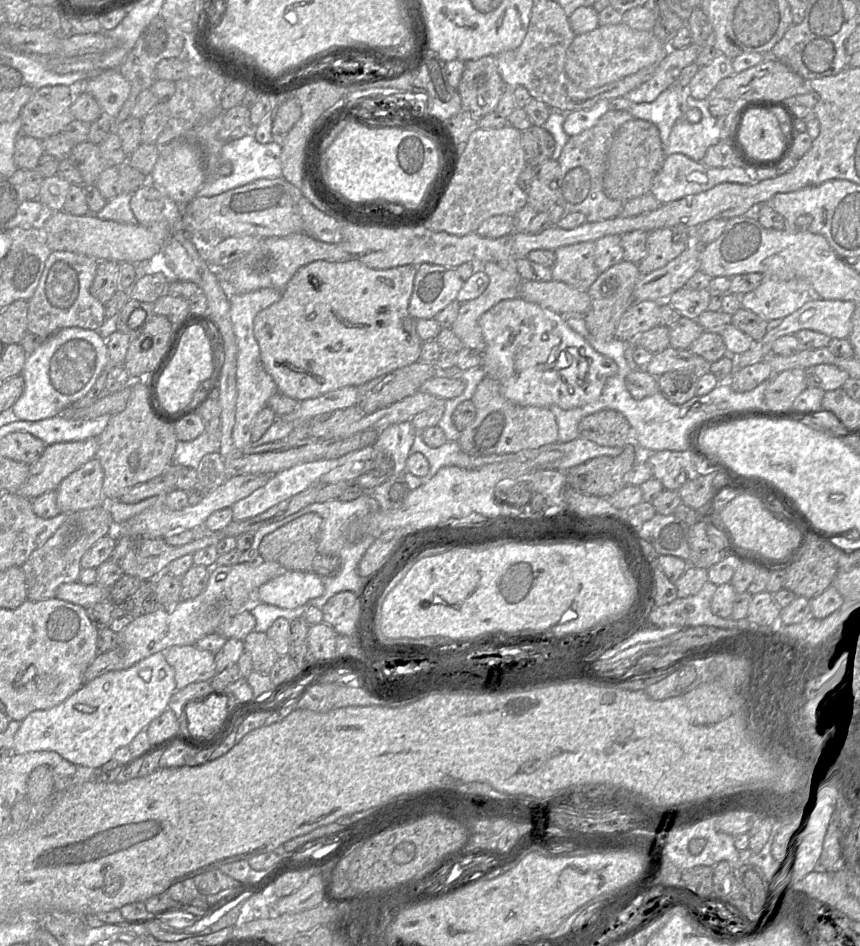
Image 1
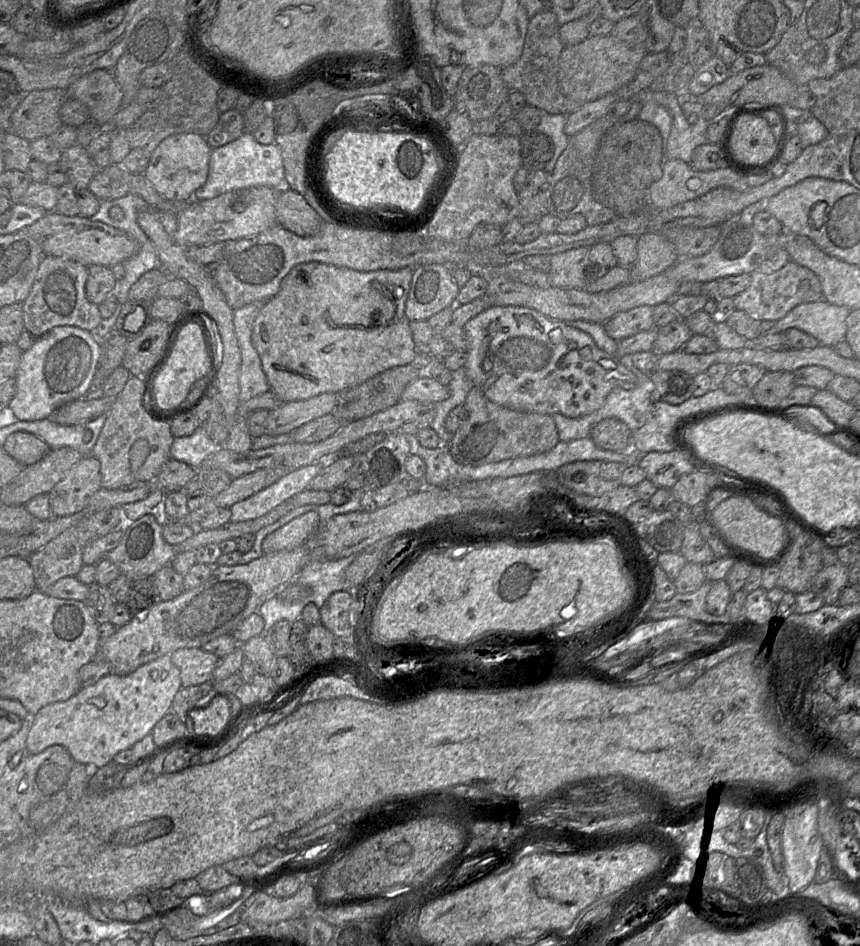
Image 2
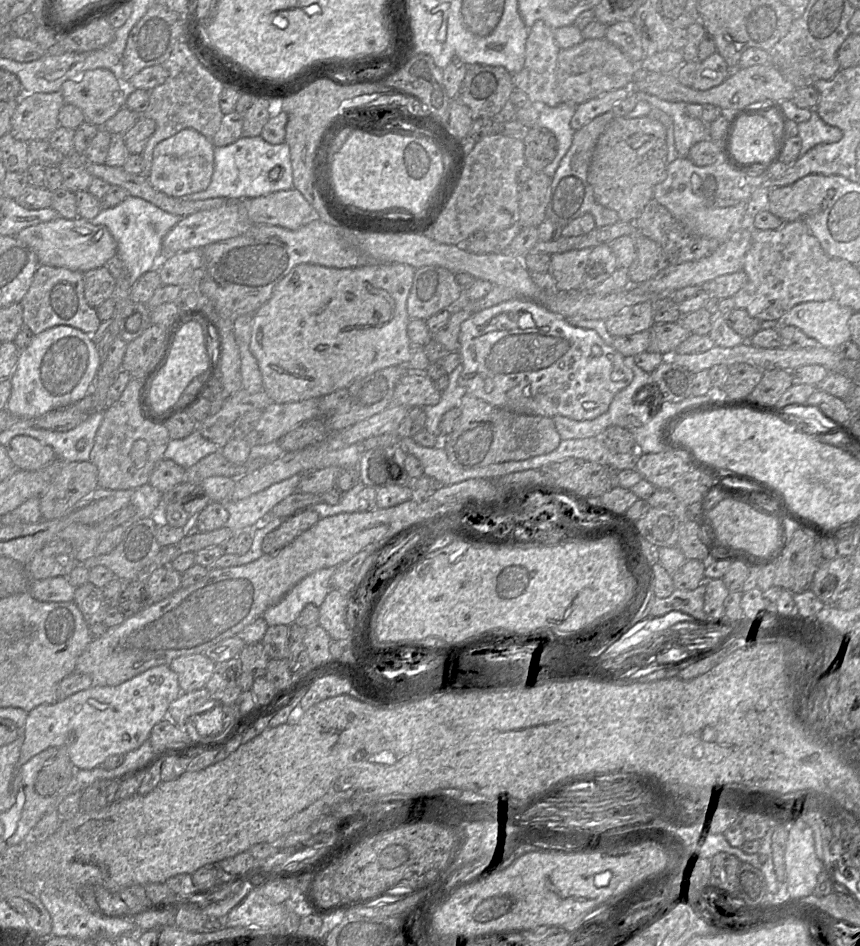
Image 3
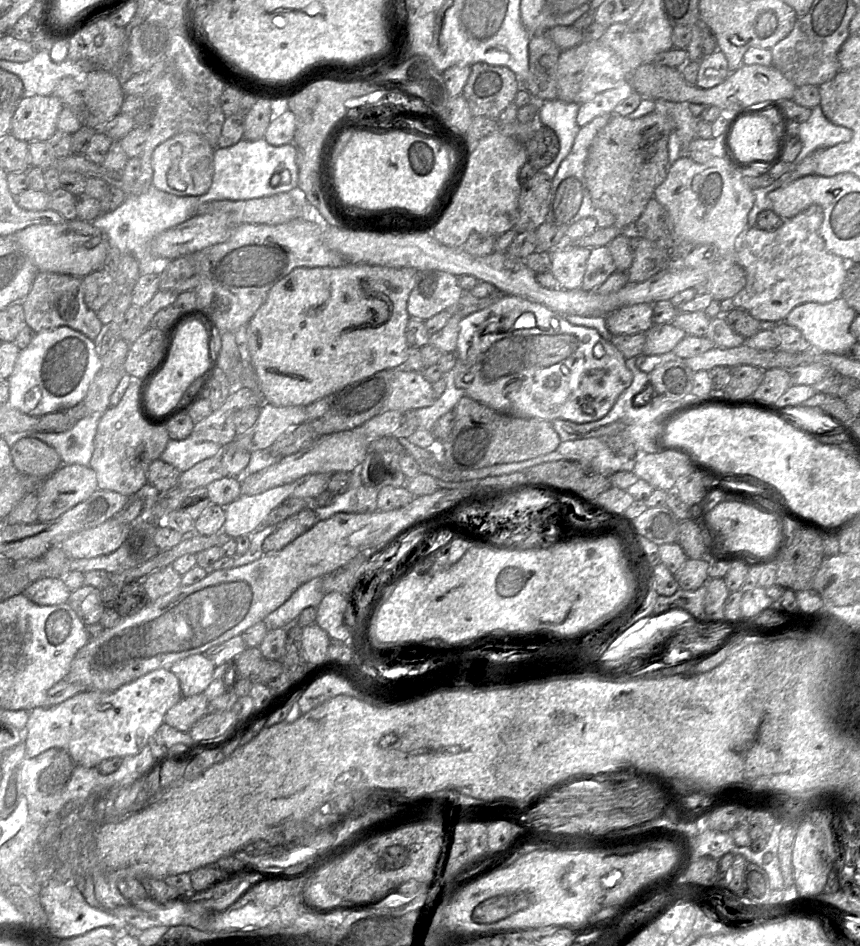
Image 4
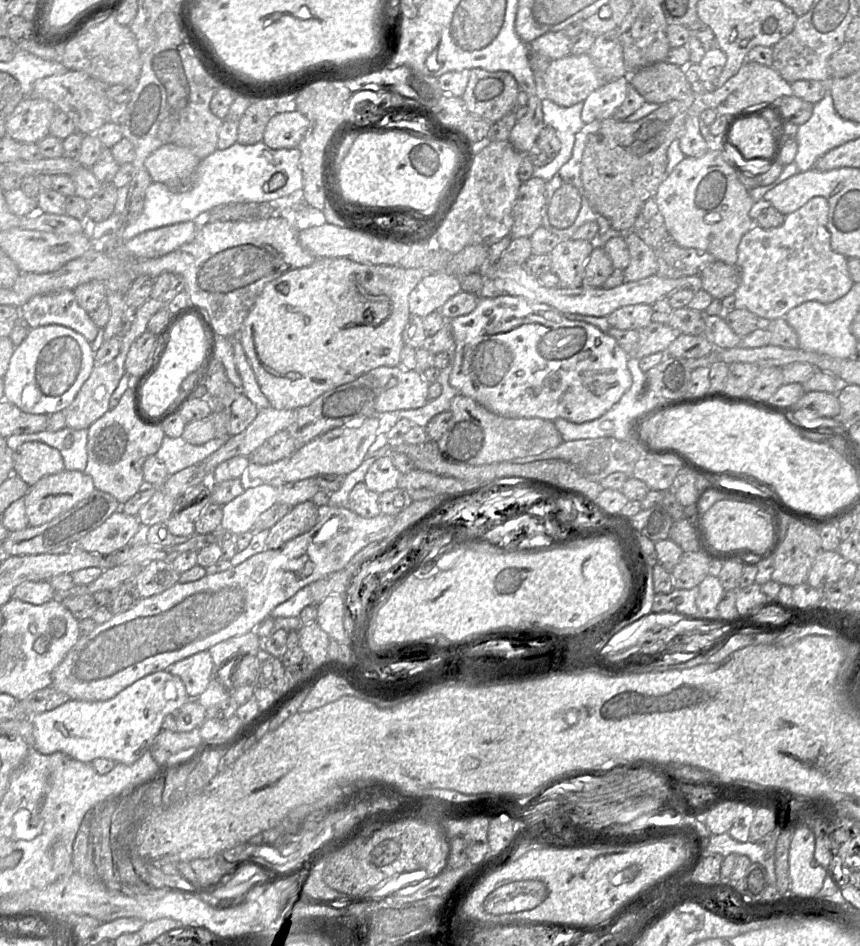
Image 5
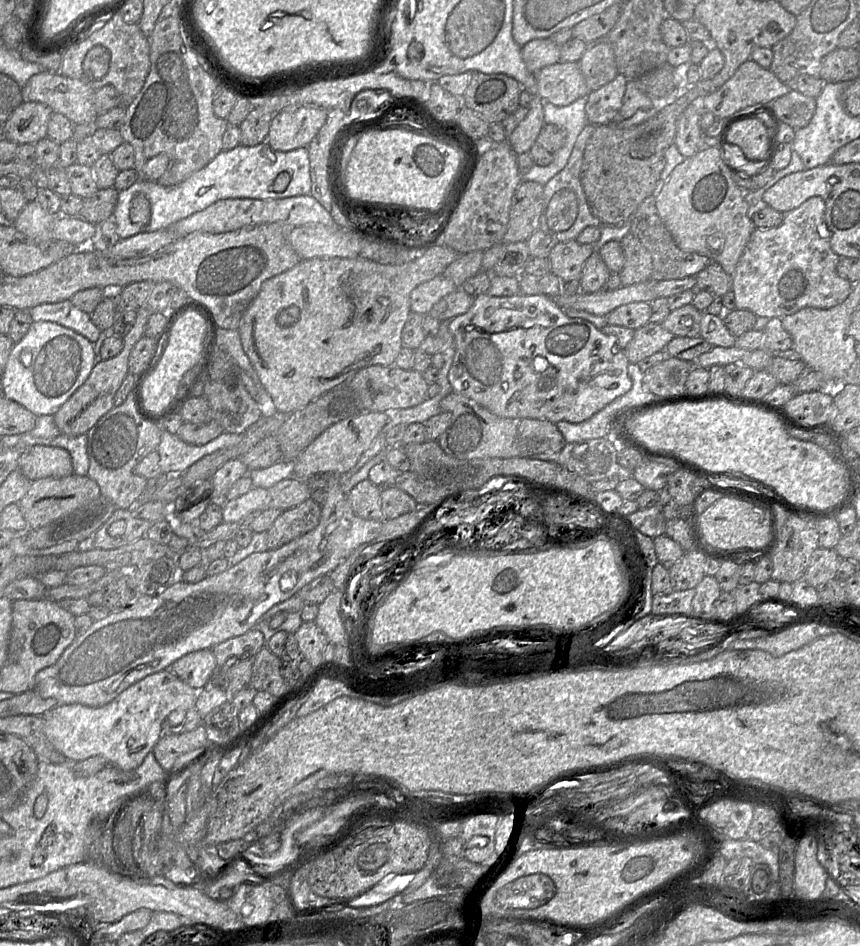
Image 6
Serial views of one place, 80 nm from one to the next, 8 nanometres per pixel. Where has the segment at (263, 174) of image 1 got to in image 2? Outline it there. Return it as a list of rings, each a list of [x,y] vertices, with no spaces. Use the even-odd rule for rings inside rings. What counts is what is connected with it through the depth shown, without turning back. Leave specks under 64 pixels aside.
[[[243,133],[236,140],[212,149],[207,181],[195,191],[192,201],[211,199],[252,186],[269,186],[276,190],[286,188],[282,151],[275,142],[263,145],[253,134]]]

